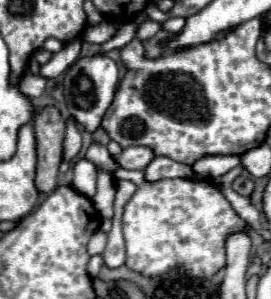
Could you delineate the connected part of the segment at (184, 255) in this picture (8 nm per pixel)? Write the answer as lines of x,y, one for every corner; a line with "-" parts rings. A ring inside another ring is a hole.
115,169
115,179
129,179
139,189
125,205
123,213
123,237
127,243
127,267
139,271
145,277
157,277
173,267
181,267
193,277
211,277
221,267
225,267
225,237
231,229
241,229
245,221
233,211
231,203
219,193
211,181
203,179
161,179
157,183
147,183
143,171

